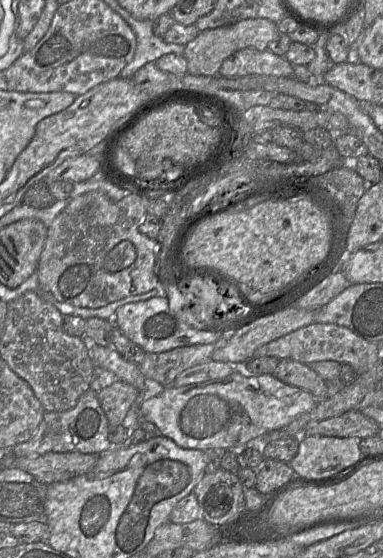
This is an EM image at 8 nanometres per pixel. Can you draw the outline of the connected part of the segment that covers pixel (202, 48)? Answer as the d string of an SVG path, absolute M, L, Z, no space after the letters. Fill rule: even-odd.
M251 18L236 23L199 32L198 36L185 45L183 56L187 60L187 73L214 76L228 57L245 48L259 51L268 49L268 44L278 35L277 23L264 18Z

